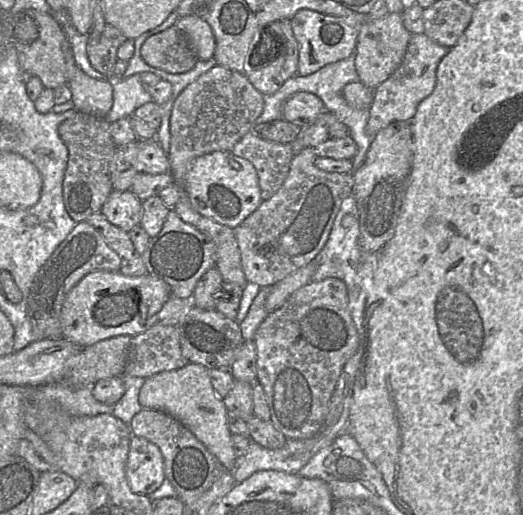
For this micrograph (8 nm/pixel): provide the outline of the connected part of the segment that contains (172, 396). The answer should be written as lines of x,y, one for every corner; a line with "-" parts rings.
188,362
185,366
171,371
162,371
145,379
139,391
142,408
165,412
177,419
231,472
236,456
232,448
232,433
228,428
227,409
212,387
208,368

